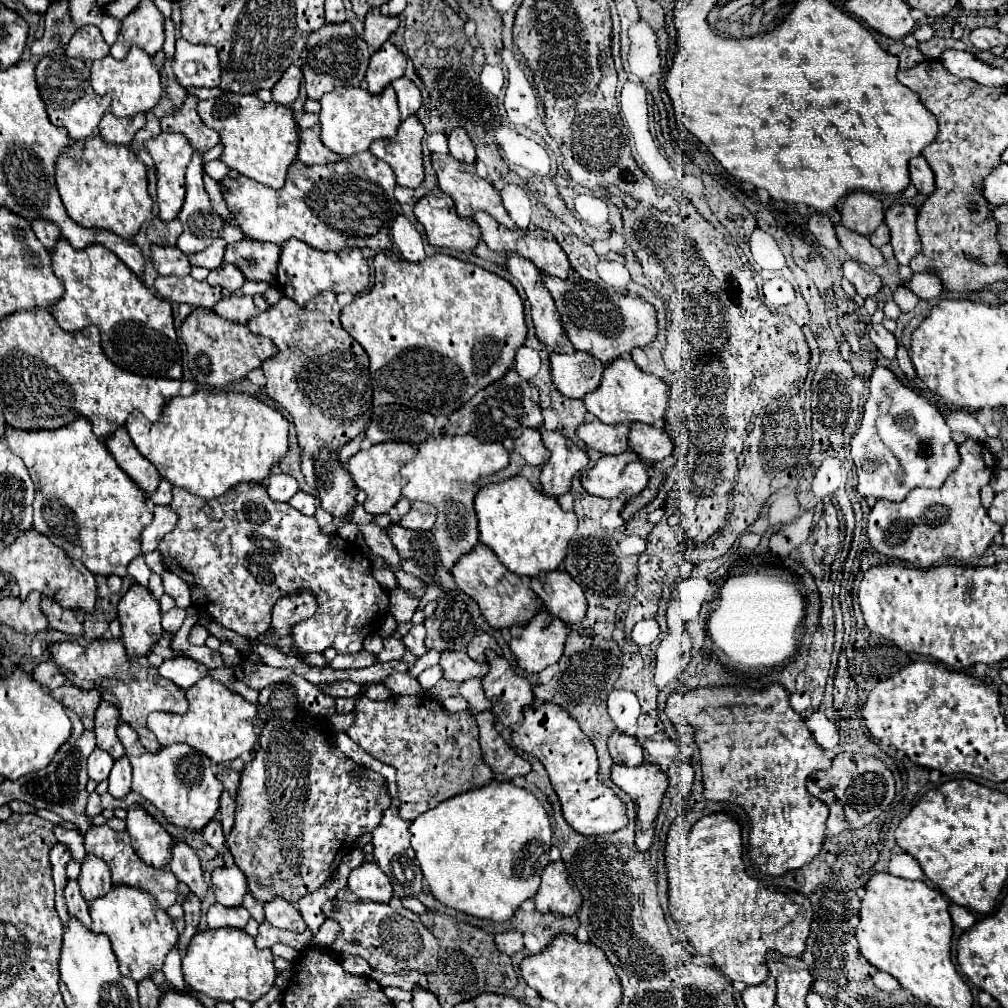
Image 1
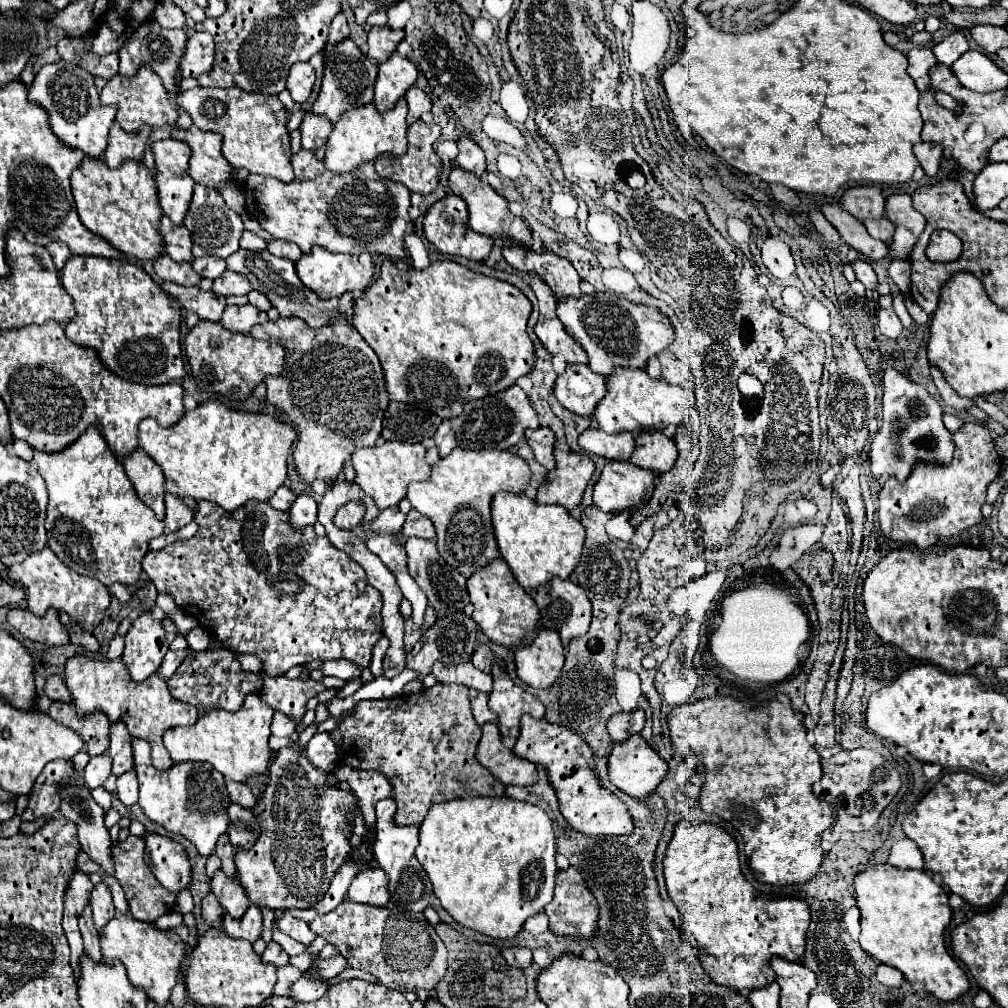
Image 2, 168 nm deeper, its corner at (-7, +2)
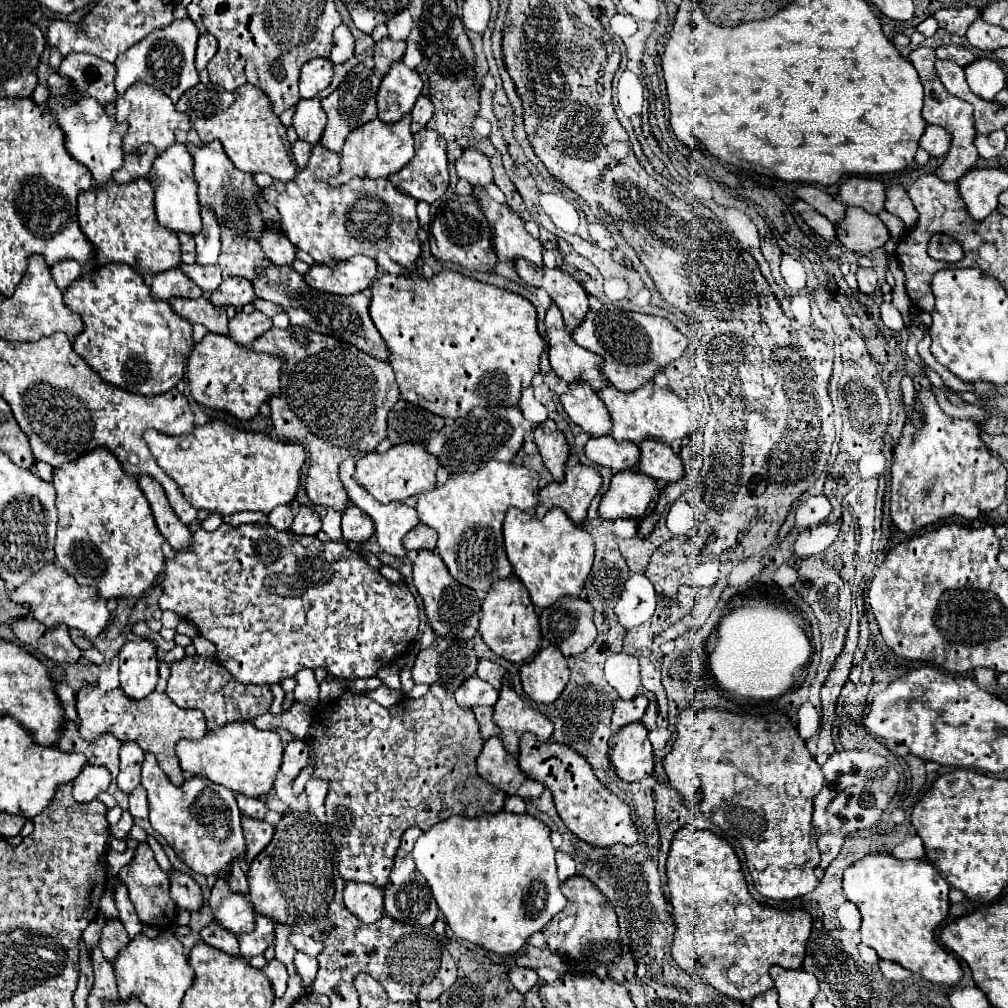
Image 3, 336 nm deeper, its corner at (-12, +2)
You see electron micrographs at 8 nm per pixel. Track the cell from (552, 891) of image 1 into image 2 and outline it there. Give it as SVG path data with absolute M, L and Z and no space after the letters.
M575 867L557 871L555 881L555 895L551 903L545 907L545 913L549 917L549 929L557 935L579 935L579 937L591 937L597 927L597 901L591 895L591 891L585 887L581 873Z

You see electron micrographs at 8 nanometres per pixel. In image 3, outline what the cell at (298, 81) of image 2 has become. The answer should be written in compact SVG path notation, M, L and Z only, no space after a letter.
M316 57L304 63L300 71L300 97L312 99L320 91L324 91L332 81L332 61L324 57Z

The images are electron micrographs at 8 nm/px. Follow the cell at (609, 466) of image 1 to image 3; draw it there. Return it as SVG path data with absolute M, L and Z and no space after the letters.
M620 471L612 477L608 493L602 497L598 515L604 519L644 519L656 507L658 491L652 477L636 471Z

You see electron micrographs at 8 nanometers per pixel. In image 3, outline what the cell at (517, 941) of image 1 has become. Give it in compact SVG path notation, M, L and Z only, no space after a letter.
M514 967L508 971L508 977L512 981L512 985L524 995L528 993L536 983L538 983L538 975L534 969L522 969L522 967Z

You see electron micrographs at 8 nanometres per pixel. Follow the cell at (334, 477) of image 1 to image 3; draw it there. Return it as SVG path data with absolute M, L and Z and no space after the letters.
M350 505L342 515L342 539L346 543L366 543L374 535L372 519L358 509L356 505Z

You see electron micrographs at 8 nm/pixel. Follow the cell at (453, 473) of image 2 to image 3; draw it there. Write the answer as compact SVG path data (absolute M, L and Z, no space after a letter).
M488 461L476 473L454 475L444 487L418 495L420 523L438 533L438 553L450 575L462 585L486 593L496 579L512 575L502 543L502 523L510 507L532 511L538 505L538 473L522 465Z

